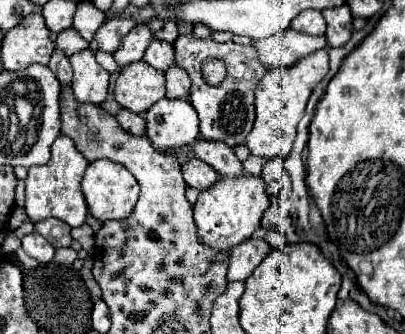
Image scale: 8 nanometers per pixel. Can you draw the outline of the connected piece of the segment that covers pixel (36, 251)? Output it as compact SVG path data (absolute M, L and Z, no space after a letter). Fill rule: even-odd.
M32 233L32 235L26 235L22 239L22 247L26 249L26 253L34 259L38 259L40 263L50 263L54 259L54 247L52 243L48 243L42 235L38 233Z

